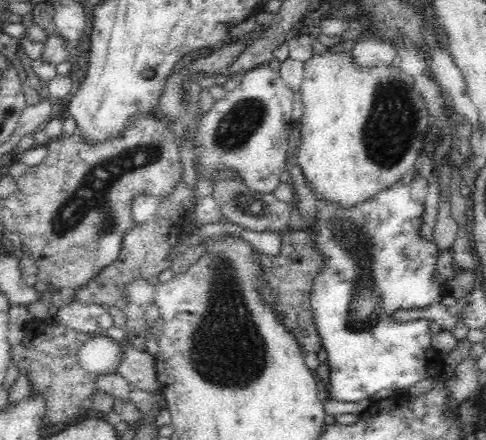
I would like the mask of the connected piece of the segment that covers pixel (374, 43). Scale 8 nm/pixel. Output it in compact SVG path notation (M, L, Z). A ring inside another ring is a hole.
M362 37L351 49L350 59L356 63L356 67L377 67L390 65L397 53L397 46L387 40Z

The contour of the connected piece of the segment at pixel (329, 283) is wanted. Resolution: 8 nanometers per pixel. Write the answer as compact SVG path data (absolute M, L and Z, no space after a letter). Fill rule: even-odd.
M402 183L393 184L393 187L387 188L385 191L378 192L372 198L357 204L356 207L349 209L342 209L336 207L334 203L324 202L318 209L317 220L314 224L315 240L317 240L317 247L324 257L321 271L314 279L313 287L311 288L310 302L315 318L316 330L320 335L322 341L322 348L327 354L327 365L329 369L329 384L330 398L340 400L340 402L358 402L359 400L370 399L374 394L380 390L391 388L396 393L407 392L410 387L421 380L427 378L434 378L440 372L440 362L442 357L436 356L431 350L430 342L432 340L432 330L428 327L428 319L408 320L408 322L398 323L392 319L394 310L398 308L420 308L424 309L431 304L439 303L442 300L440 294L444 285L437 279L436 259L438 258L437 249L434 246L434 241L424 241L420 239L418 230L420 230L420 216L424 205L422 202L416 203L410 199L410 185L402 185Z

